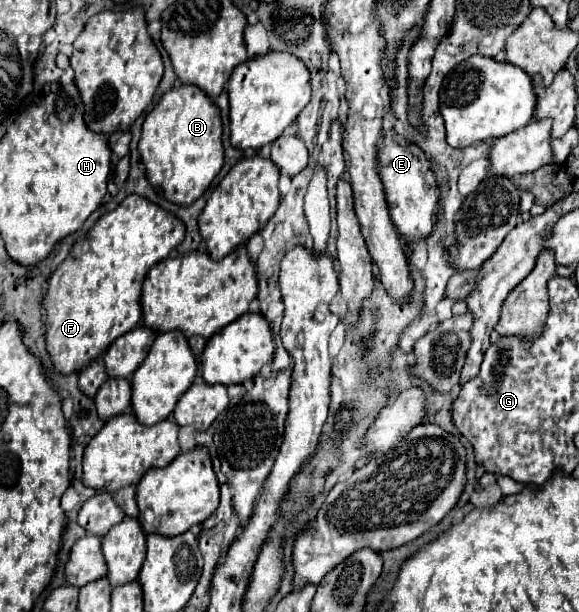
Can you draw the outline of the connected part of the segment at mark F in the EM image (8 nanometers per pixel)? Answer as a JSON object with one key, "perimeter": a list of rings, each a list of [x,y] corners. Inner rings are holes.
{"perimeter":[[[129,195],[113,211],[101,215],[101,219],[85,235],[85,239],[73,247],[71,257],[53,271],[49,291],[43,299],[49,323],[47,351],[59,373],[67,375],[73,371],[81,371],[89,365],[89,361],[101,357],[117,337],[139,325],[143,317],[141,291],[145,275],[155,263],[169,257],[171,251],[183,241],[183,237],[185,223],[141,195]]]}

